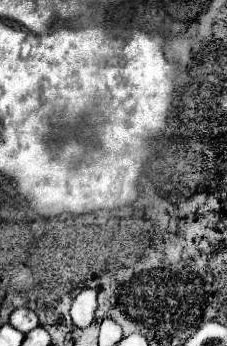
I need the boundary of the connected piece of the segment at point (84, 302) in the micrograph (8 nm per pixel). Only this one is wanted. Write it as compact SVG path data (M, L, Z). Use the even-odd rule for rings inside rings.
M93 289L79 291L71 305L73 325L79 329L89 327L95 321L95 309L97 309L97 291L93 291Z

